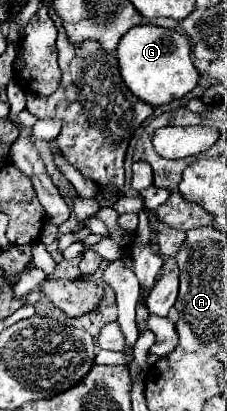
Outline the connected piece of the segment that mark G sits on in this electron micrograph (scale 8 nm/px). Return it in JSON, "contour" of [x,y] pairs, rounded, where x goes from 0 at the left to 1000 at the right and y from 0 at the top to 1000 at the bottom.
{"contour":[[[612,61],[559,75],[515,114],[524,173],[551,207],[639,251],[700,260],[771,241],[797,241],[859,217],[877,178],[841,144],[841,109],[824,85],[771,71],[718,71],[683,61]]]}

